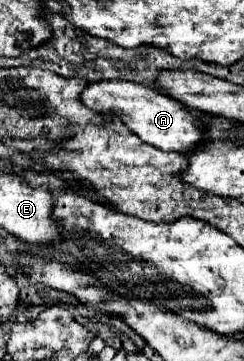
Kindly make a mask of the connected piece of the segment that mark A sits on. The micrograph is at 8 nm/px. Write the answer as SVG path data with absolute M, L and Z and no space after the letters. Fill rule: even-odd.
M102 79L96 83L88 83L80 95L80 101L98 113L120 117L122 123L132 133L136 133L144 143L156 145L158 149L164 149L164 151L186 153L204 139L194 115L188 109L184 109L178 101L170 99L168 95L160 93L154 87L120 81L120 79L114 79L114 81Z

